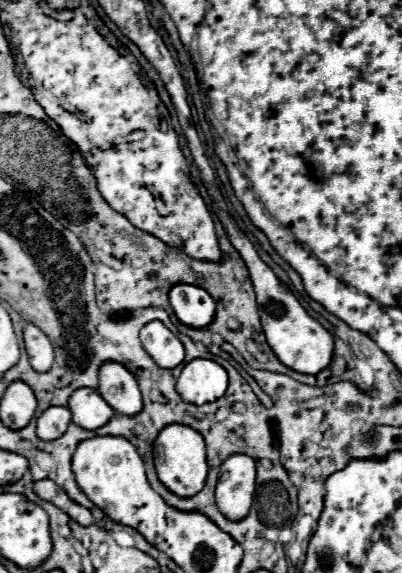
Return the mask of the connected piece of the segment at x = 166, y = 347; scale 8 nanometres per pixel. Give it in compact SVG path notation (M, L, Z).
M150 321L140 331L140 341L146 353L164 369L174 369L184 361L184 345L160 321Z

